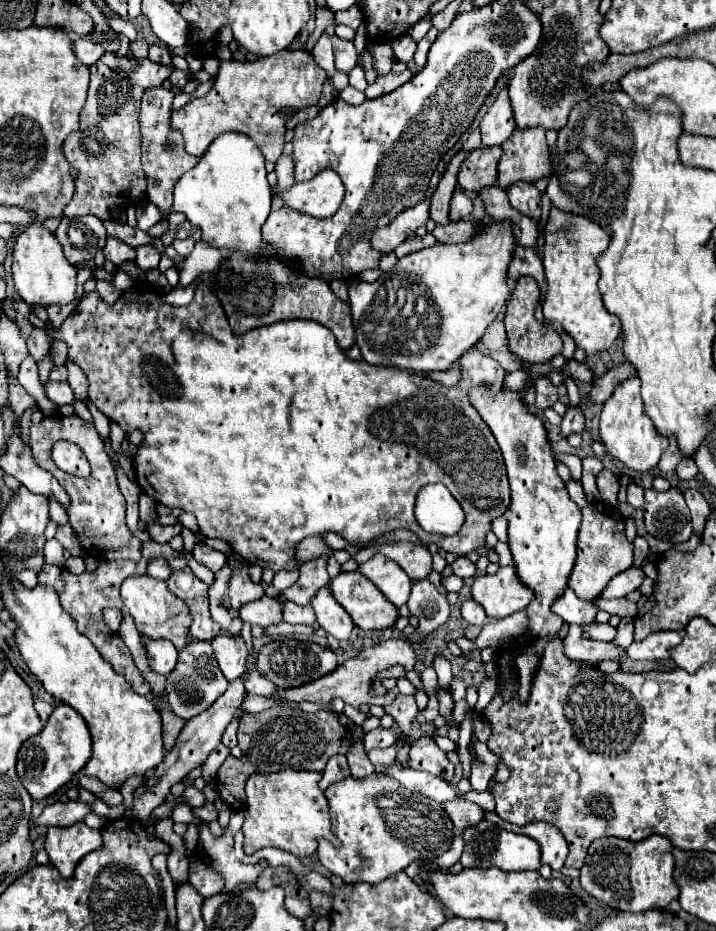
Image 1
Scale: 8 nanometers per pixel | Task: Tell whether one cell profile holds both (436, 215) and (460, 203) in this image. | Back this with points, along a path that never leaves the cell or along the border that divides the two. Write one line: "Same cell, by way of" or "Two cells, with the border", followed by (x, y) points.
Two cells, with the border (450, 222), (448, 214), (451, 197), (453, 196), (454, 192)

